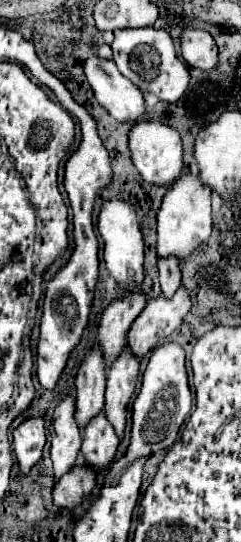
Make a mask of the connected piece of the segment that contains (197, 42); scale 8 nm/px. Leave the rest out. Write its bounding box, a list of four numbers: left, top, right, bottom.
[181,30,219,72]

